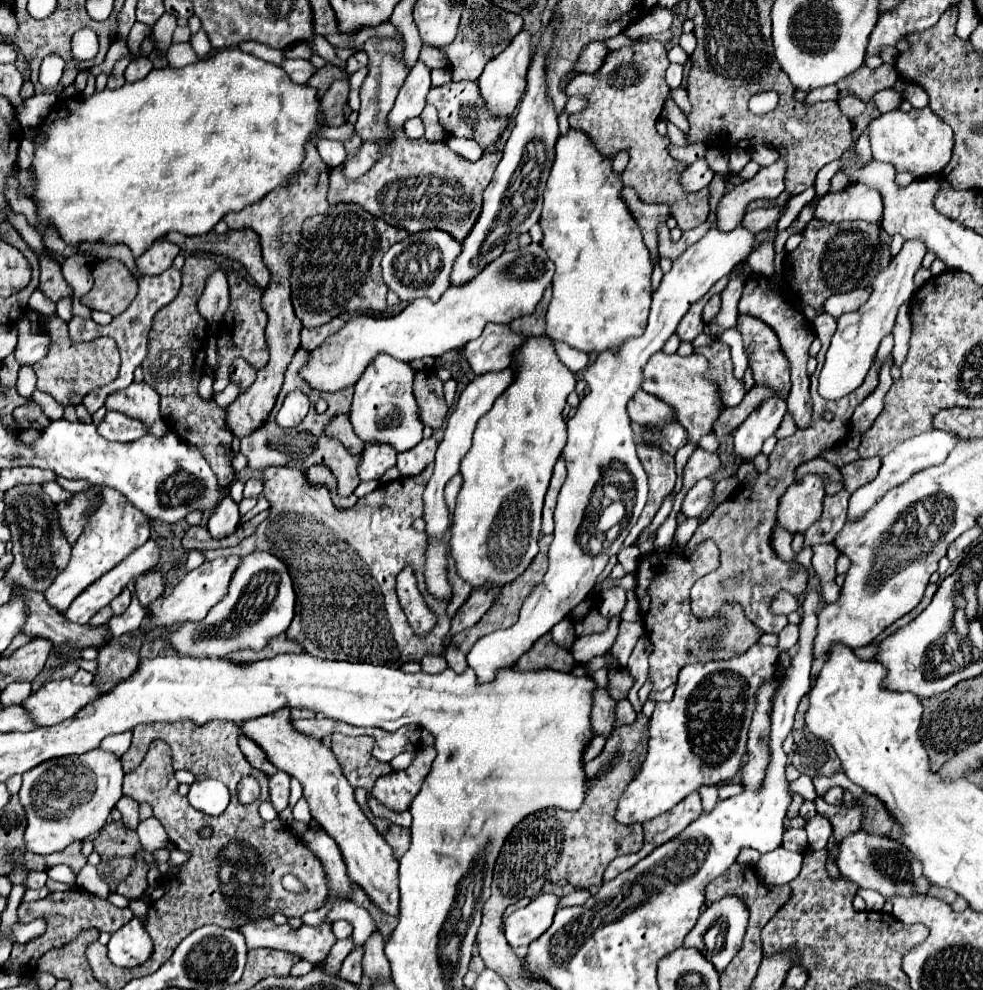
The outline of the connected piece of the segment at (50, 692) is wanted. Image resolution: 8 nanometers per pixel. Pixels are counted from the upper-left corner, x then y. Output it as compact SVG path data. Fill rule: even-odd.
M53 679L33 691L21 707L27 709L37 727L49 727L75 717L81 707L99 695L93 685L73 685L69 679Z

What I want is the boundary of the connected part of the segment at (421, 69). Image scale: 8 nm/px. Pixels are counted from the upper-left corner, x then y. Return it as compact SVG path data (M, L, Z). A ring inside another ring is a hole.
M417 61L405 85L399 91L395 107L391 109L389 125L393 125L393 129L399 129L399 125L403 125L407 119L419 117L425 107L425 95L429 93L429 89L431 89L431 69L423 61Z

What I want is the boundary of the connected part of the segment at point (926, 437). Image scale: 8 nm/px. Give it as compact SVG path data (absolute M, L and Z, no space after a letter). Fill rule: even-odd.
M927 431L927 433L921 433L921 435L915 435L915 437L909 437L909 439L901 441L889 455L883 457L883 465L881 465L881 471L879 471L877 479L873 479L869 485L863 485L861 489L857 489L857 493L851 495L851 499L849 499L849 519L855 521L863 513L867 513L869 507L875 505L877 497L881 497L881 493L905 483L917 471L927 469L931 465L939 465L941 461L945 461L947 453L951 453L951 449L953 449L953 445L957 445L957 441L961 441L961 437L953 437L945 431L931 431L931 433Z

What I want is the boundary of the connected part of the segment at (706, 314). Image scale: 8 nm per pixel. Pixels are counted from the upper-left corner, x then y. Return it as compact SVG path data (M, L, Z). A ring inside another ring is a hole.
M717 294L711 297L711 299L706 303L703 309L703 321L705 321L705 323L709 323L709 321L711 321L719 313L720 307L720 295Z

